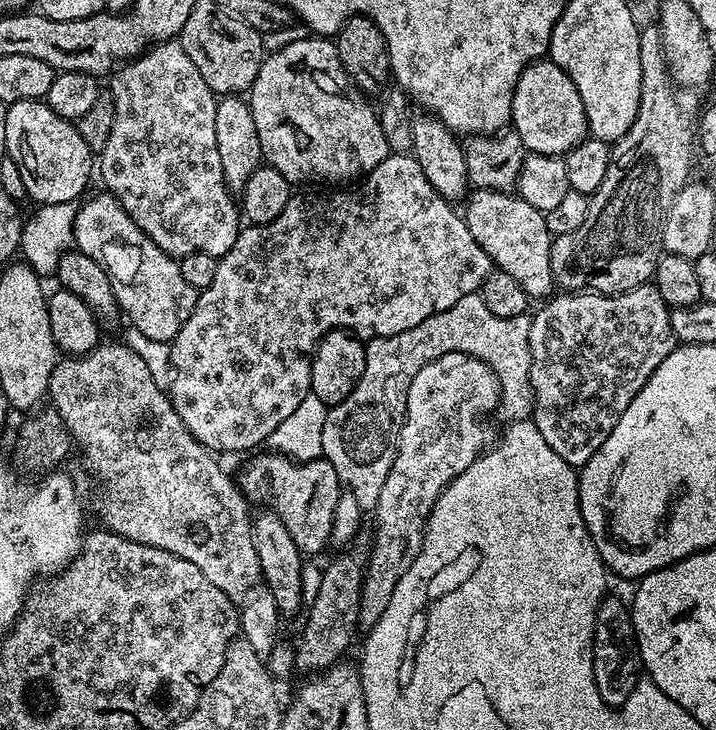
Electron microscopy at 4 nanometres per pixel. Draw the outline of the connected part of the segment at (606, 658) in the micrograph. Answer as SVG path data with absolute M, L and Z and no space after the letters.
M605 598L597 606L592 639L592 665L594 682L598 686L598 694L602 694L602 702L606 702L611 708L621 708L626 698L630 698L636 683L642 679L636 631L632 625L629 605L625 601L623 604L620 600Z

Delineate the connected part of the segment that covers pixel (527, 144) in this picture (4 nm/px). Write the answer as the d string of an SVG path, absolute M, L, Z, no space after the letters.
M551 58L536 60L533 64L528 64L526 70L522 70L518 86L514 90L511 127L518 134L518 138L522 138L525 149L538 156L563 157L589 135L582 98L578 98L578 90L571 78Z

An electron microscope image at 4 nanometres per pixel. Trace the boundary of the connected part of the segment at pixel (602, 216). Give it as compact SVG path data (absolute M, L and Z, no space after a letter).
M659 27L640 29L640 61L642 62L642 94L634 126L622 134L622 138L611 145L612 157L602 186L592 193L588 202L586 222L574 230L574 234L562 234L552 241L550 266L553 273L565 272L577 280L577 285L591 286L605 294L629 292L640 284L647 284L656 275L656 263L662 255L660 235L666 222L666 210L674 202L674 194L689 183L688 171L692 168L694 152L694 120L684 113L677 89L668 75L668 63L662 50Z

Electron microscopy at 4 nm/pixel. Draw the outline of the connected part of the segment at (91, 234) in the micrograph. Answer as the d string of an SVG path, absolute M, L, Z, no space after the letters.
M111 192L101 193L101 196L89 195L77 207L72 231L75 251L92 256L106 270L119 311L128 315L128 324L133 329L150 339L171 342L178 330L182 330L186 318L190 318L198 290L182 278L179 259L154 246Z

